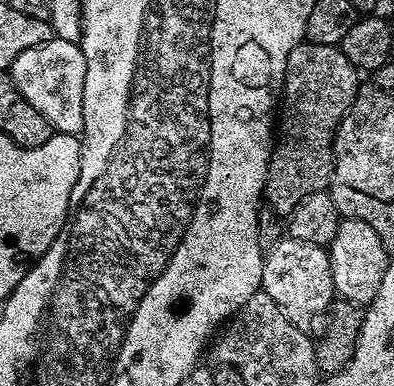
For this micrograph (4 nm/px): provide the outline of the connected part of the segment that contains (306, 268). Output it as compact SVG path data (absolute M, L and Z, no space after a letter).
M290 237L280 239L264 254L260 288L277 301L280 311L301 330L322 332L329 322L331 305L337 299L328 250Z

